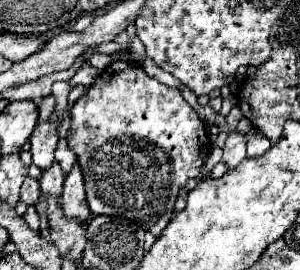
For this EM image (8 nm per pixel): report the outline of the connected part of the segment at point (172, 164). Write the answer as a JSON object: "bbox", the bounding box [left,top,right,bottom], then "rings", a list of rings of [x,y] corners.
{"bbox":[68,61,210,237],"rings":[[[114,61],[108,69],[102,71],[102,75],[90,85],[88,93],[82,95],[74,107],[70,109],[72,113],[72,127],[68,131],[68,145],[70,149],[76,153],[78,157],[78,163],[82,167],[82,173],[84,173],[84,183],[86,183],[86,197],[88,197],[88,205],[90,205],[90,211],[92,215],[120,215],[120,217],[126,217],[130,221],[136,221],[136,225],[140,225],[142,229],[146,229],[148,233],[152,233],[154,237],[160,237],[160,233],[166,229],[168,225],[168,219],[172,219],[174,215],[174,201],[178,197],[178,191],[186,185],[188,179],[196,177],[200,173],[200,167],[204,165],[208,153],[210,153],[210,139],[208,139],[208,131],[206,131],[206,125],[204,121],[198,117],[198,113],[184,101],[180,89],[176,87],[168,87],[152,77],[146,75],[146,71],[142,69],[142,65],[138,63],[132,63],[132,61]]]}

